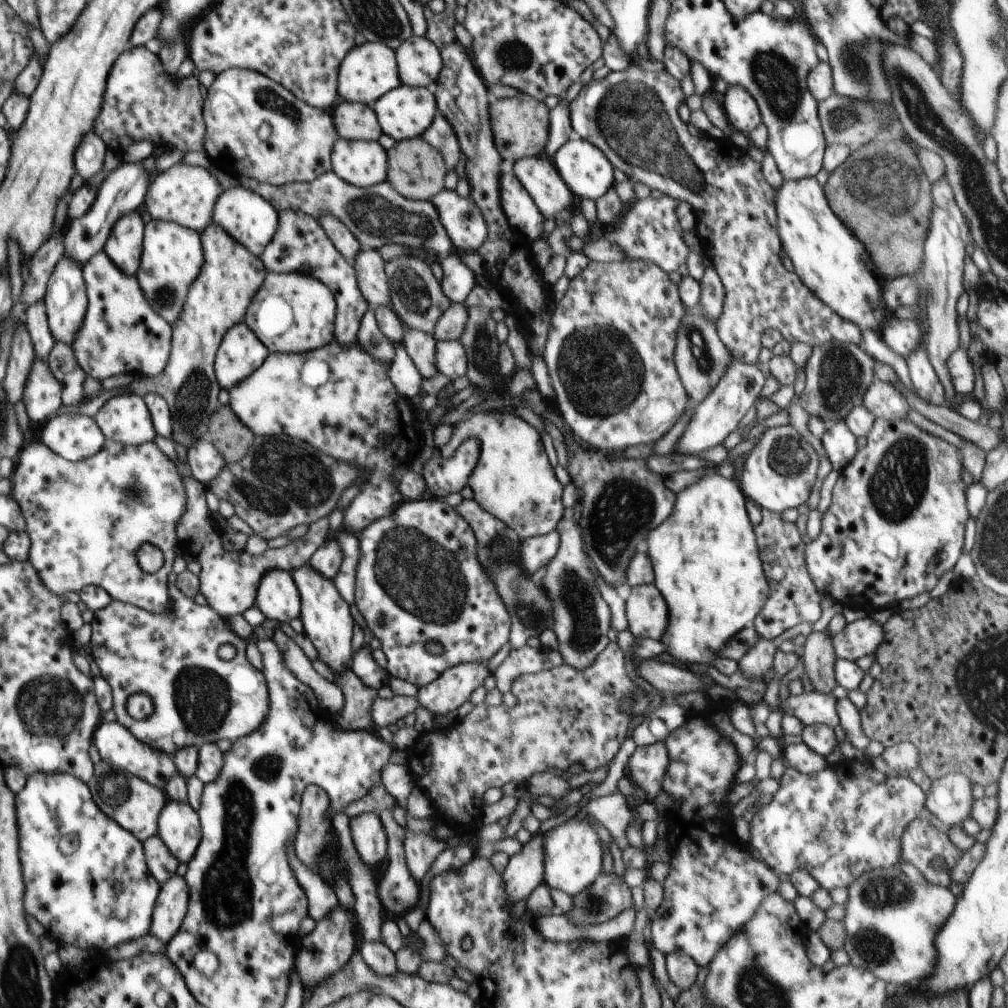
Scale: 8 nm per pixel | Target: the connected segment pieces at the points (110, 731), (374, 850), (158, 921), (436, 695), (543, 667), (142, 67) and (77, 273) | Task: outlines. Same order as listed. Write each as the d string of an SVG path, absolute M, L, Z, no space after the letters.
M102 721L94 731L93 744L98 748L101 759L123 773L133 774L135 777L148 781L152 786L165 790L166 783L179 774L179 770L171 756L151 747L148 743L136 738L128 728L118 721Z
M362 813L349 819L354 846L360 858L374 866L382 862L387 854L388 837L378 814Z
M170 877L160 889L151 918L149 934L166 946L179 931L189 905L189 888L185 877Z
M462 663L450 667L430 684L419 687L416 696L419 706L427 708L433 716L444 716L462 707L490 674L487 663Z
M542 645L539 648L526 646L512 649L493 676L498 690L504 694L510 691L512 682L522 675L547 671L562 664L563 656L559 651L552 651Z
M130 47L114 63L105 88L102 112L94 132L104 140L108 150L122 156L128 146L150 140L154 149L177 148L180 152L204 150L206 125L203 117L202 92L196 73L177 79L163 67L161 60L146 47Z
M64 255L58 262L47 284L45 302L49 327L56 342L72 345L77 337L77 332L82 328L85 314L87 313L88 299L83 277L82 265L72 261Z

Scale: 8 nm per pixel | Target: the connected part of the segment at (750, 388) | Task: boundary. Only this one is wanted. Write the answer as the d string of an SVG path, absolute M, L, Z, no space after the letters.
M733 358L714 390L702 402L696 404L693 418L677 442L672 455L693 455L722 444L730 432L738 430L738 424L746 416L748 409L758 402L766 379L756 363L748 364Z

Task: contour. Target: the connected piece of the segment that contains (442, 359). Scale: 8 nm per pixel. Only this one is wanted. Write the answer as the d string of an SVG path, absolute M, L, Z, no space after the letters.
M459 340L435 341L435 359L439 372L452 381L468 370L467 354Z

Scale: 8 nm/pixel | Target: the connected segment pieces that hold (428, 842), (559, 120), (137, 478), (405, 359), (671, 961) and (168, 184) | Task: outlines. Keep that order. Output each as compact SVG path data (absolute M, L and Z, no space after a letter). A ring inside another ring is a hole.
M410 829L406 830L403 844L405 858L408 862L408 868L410 868L410 872L418 884L428 874L428 870L432 868L436 856L448 848L450 844L450 841L435 839L432 835L415 833Z
M565 95L560 98L558 105L549 114L549 139L545 146L544 155L552 158L555 152L574 136L571 125L570 107L571 100Z
M106 439L105 445L93 457L74 462L66 460L64 457L51 451L44 443L36 441L23 448L14 463L15 468L11 476L11 496L19 504L21 513L26 519L27 529L25 531L31 540L28 562L34 568L34 576L40 577L48 590L55 592L57 595L64 595L66 592L72 591L79 593L85 586L94 585L103 588L114 600L130 603L153 613L169 611L168 574L172 572L172 564L177 556L176 548L180 547L177 524L185 513L187 494L183 485L183 478L178 472L175 462L172 462L156 443L147 442L138 446L132 446L123 445L112 439ZM145 542L149 542L156 548L159 548L165 558L164 565L153 574L145 573L138 566L136 551Z
M402 343L395 344L395 357L388 369L388 377L396 390L406 399L411 399L422 390L424 379L408 356Z
M685 952L667 954L665 959L668 976L681 992L692 988L703 975L697 962Z
M180 162L164 173L154 173L150 181L143 208L152 219L170 221L199 233L213 222L213 208L223 189L208 169Z

